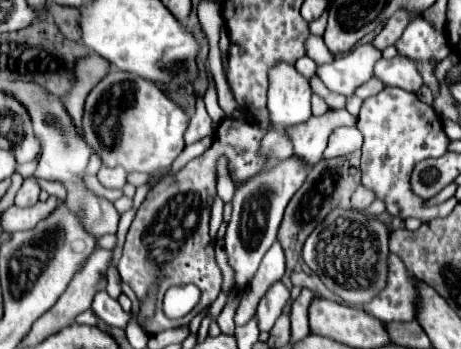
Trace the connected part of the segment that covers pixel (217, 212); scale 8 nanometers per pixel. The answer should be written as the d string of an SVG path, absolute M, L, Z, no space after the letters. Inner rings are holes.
M217 196L215 202L213 202L213 212L211 212L211 228L209 228L209 236L211 236L211 240L215 240L221 222L223 222L223 202L221 202L219 196Z

